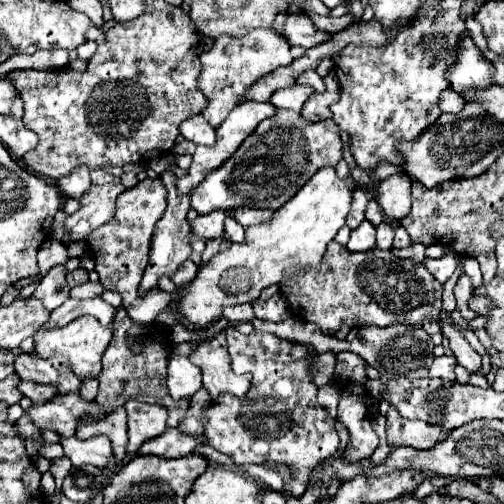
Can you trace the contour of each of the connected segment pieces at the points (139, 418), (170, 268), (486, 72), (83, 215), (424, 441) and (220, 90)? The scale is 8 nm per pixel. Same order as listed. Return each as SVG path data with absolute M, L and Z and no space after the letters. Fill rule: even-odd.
M130 399L124 403L128 415L128 455L136 455L140 445L166 431L166 409L156 403L142 403Z
M166 171L160 175L164 187L168 189L168 207L166 207L166 213L164 217L156 223L156 229L154 229L154 237L152 237L152 247L150 247L150 261L148 261L148 267L144 271L144 277L142 277L142 283L140 283L140 295L146 295L154 289L158 289L158 279L160 277L172 277L178 267L190 257L190 225L186 221L186 213L190 209L190 197L180 197L176 193L176 177L172 175L172 171Z
M468 35L460 41L460 57L446 73L446 81L456 93L492 87L492 63L480 53Z
M122 183L116 185L92 185L80 197L80 209L66 219L66 231L70 233L72 241L82 241L86 235L100 225L112 221L114 215L114 201L124 191Z
M396 409L386 413L386 437L388 445L408 445L414 449L430 449L442 439L440 425L428 425L426 421L410 421L400 417Z
M252 29L244 37L218 37L210 51L200 55L202 73L198 77L198 87L204 93L208 105L202 111L202 117L216 129L228 117L228 113L240 105L246 97L246 91L264 75L272 73L280 65L290 65L294 61L290 45L274 29Z

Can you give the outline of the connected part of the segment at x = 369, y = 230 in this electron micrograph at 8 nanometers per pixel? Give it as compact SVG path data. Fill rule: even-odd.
M362 221L360 227L356 227L352 233L350 233L350 241L348 241L348 249L354 253L354 251L370 251L376 247L376 229L370 221Z

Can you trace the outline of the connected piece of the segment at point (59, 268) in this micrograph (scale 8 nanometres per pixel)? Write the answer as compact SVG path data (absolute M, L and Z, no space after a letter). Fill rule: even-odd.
M56 265L40 279L40 283L32 295L36 299L40 299L48 311L54 311L68 299L68 291L70 291L70 287L66 283L66 269L64 269L64 265Z

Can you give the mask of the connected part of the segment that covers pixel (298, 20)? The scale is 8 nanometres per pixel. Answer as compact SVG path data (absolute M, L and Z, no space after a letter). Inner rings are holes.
M288 15L284 23L284 37L290 41L290 45L300 45L304 49L314 47L330 37L330 33L324 33L314 27L314 23L306 15Z

